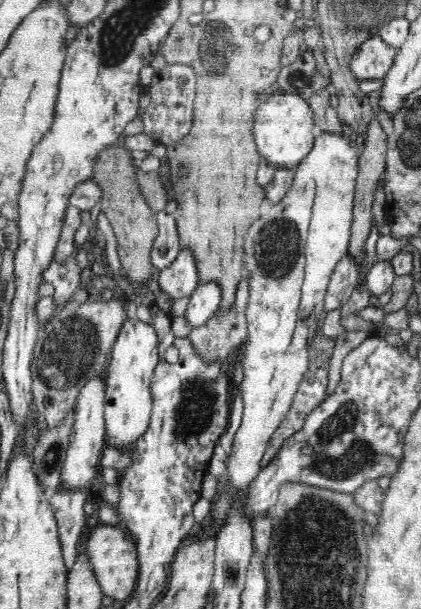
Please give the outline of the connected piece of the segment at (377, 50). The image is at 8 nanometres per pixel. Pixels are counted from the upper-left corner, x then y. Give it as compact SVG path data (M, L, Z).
M373 35L356 48L349 59L350 71L357 79L380 79L394 63L398 49L389 46L381 35Z

